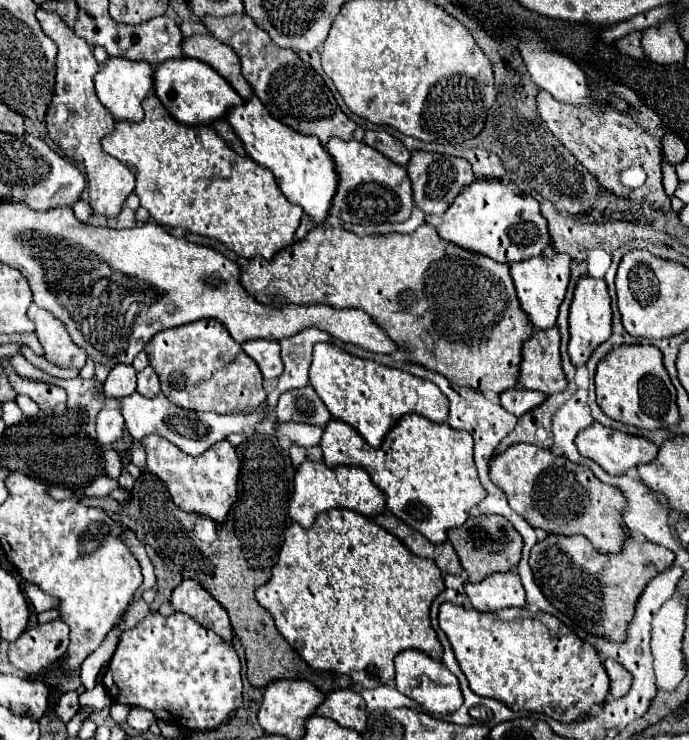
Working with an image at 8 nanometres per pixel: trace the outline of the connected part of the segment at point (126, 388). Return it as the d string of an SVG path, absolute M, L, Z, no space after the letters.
M116 364L106 382L104 382L104 392L108 398L124 398L130 396L136 390L136 370L134 366L126 364Z

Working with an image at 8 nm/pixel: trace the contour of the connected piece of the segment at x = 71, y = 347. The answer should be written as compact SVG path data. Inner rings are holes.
M34 304L28 308L28 318L36 324L36 336L48 362L76 370L84 366L86 354L76 344L72 344L70 336L66 334L66 328L62 328L62 322L58 318L50 316L46 310Z

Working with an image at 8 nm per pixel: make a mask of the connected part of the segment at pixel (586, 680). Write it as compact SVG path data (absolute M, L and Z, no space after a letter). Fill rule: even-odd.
M444 602L438 614L440 628L448 636L460 670L464 672L470 690L478 696L494 698L504 702L514 712L520 710L534 710L542 712L558 722L570 724L590 716L592 706L604 704L608 696L608 676L602 668L598 652L592 644L580 640L576 634L570 632L556 616L544 612L532 612L528 608L506 608L500 612L484 614L474 608L464 608L458 604Z

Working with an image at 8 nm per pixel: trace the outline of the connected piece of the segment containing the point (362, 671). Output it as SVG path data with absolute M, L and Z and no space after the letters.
M334 508L322 512L312 528L302 528L294 522L286 530L286 546L280 548L272 578L256 590L256 598L274 616L288 644L314 670L348 674L358 686L378 688L394 678L392 660L402 650L414 648L434 660L442 658L442 644L430 624L430 606L444 588L442 572L430 558L412 554L374 520L354 510Z

